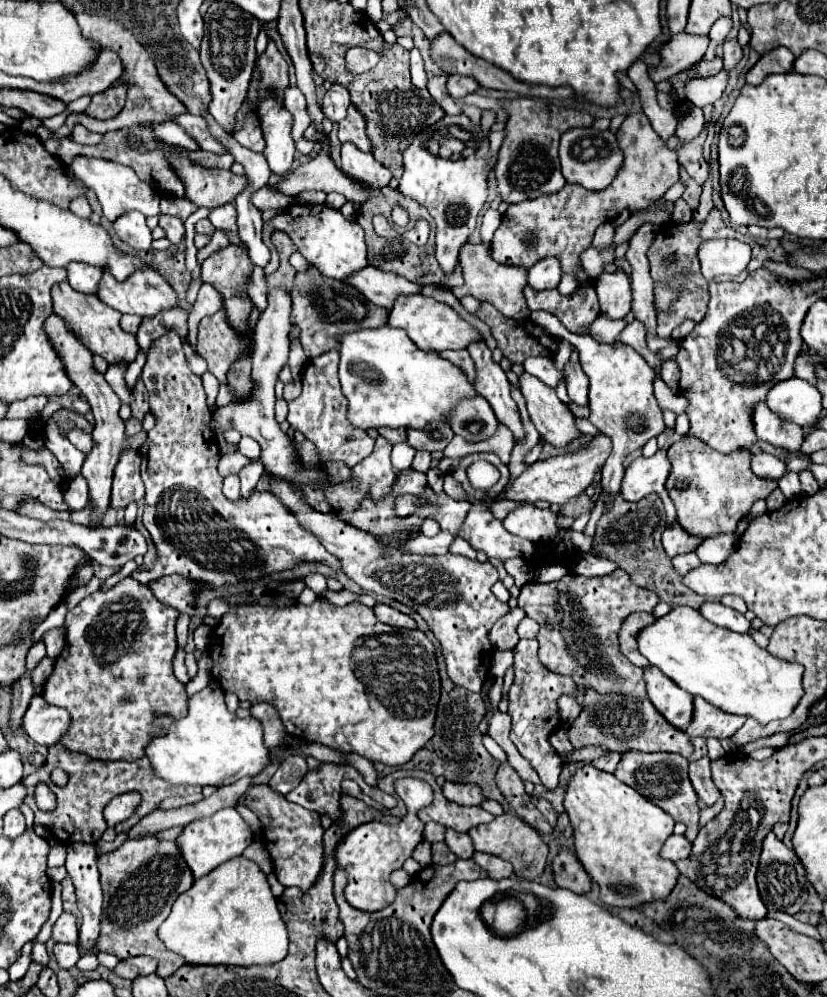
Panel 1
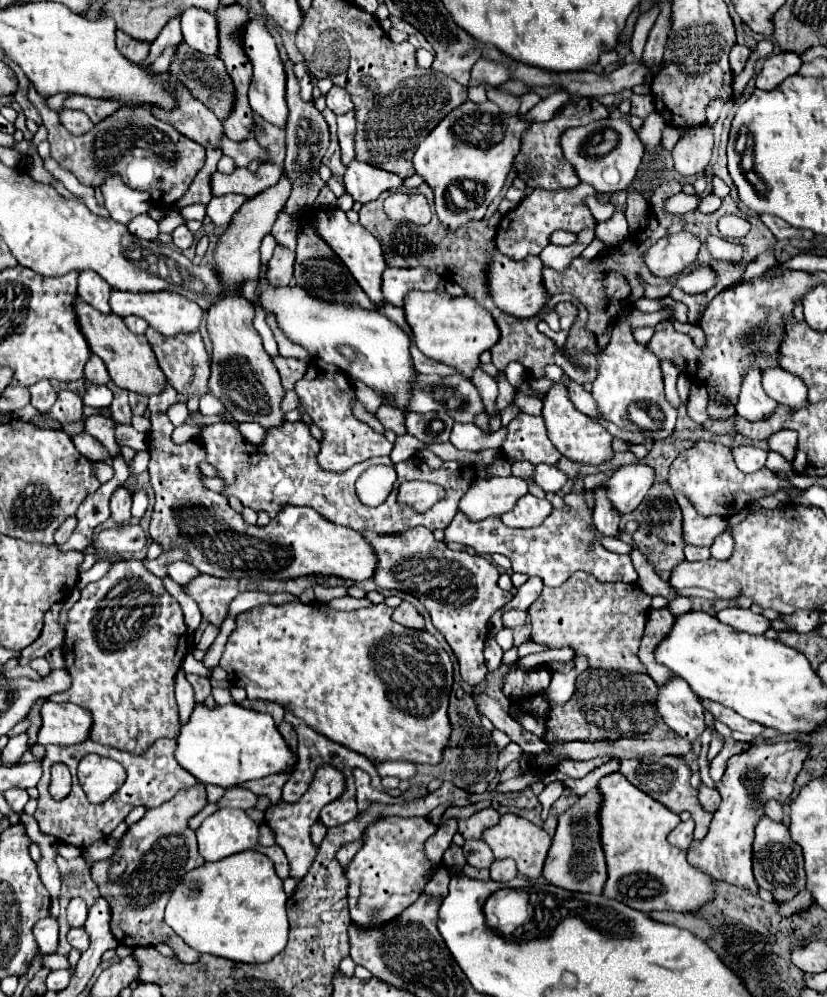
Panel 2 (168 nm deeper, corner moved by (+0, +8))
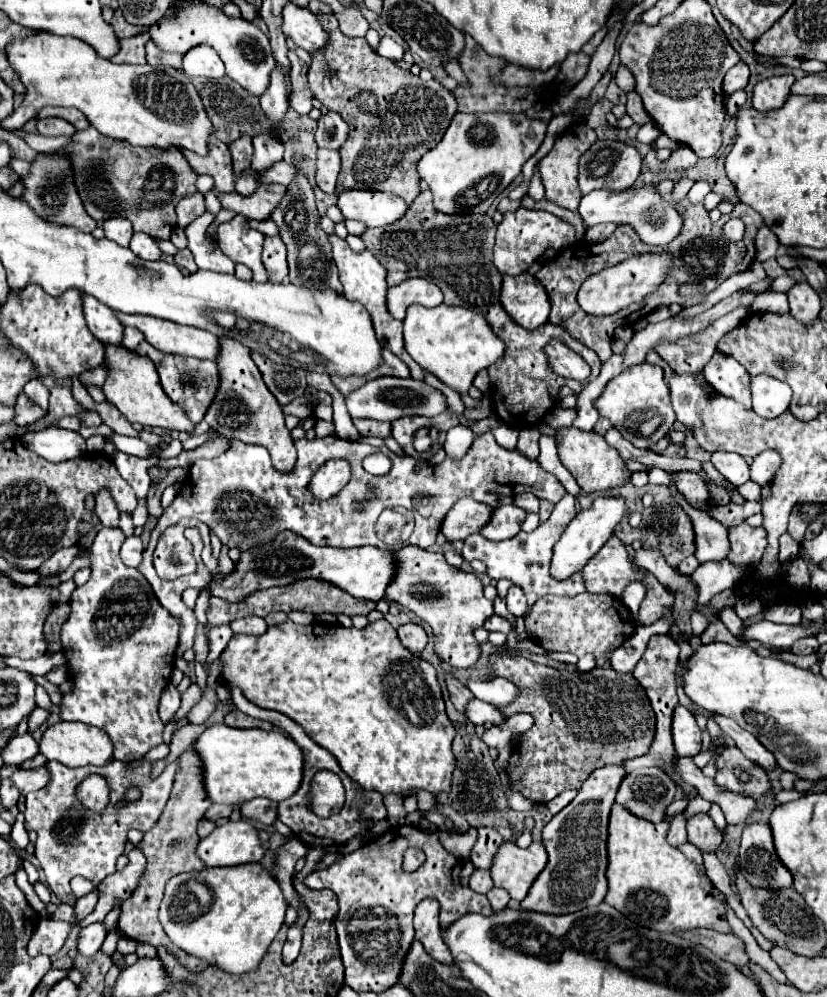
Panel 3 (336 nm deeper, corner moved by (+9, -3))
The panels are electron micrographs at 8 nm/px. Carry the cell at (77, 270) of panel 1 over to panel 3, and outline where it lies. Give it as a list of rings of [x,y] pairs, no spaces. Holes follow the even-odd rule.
[[[83,295],[83,313],[87,319],[87,325],[91,329],[91,333],[105,345],[123,345],[123,325],[119,323],[115,311],[111,311],[109,307],[103,307],[103,303],[99,303],[95,297],[91,295]]]

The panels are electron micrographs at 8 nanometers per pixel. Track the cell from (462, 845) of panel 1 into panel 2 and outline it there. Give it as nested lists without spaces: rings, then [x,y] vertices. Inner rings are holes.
[[[466,840],[462,846],[462,852],[464,852],[468,864],[476,866],[476,868],[488,868],[494,860],[492,850],[482,840]]]

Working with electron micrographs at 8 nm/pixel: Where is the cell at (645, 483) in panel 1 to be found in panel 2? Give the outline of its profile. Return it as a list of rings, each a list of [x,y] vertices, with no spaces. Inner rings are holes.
[[[636,462],[620,466],[606,482],[612,506],[620,514],[632,512],[648,494],[652,482],[654,482],[654,470],[648,464]]]

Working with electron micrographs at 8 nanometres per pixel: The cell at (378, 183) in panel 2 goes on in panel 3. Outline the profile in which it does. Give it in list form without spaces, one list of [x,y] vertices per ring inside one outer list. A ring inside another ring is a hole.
[[[343,191],[337,201],[345,219],[363,221],[367,227],[385,227],[407,213],[407,205],[393,193]]]

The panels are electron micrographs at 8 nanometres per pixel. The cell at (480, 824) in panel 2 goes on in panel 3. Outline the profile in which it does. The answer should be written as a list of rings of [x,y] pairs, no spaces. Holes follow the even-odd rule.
[[[481,827],[479,829],[479,839],[471,851],[471,861],[477,869],[491,869],[495,851],[503,845],[503,835],[499,835],[495,829]]]

